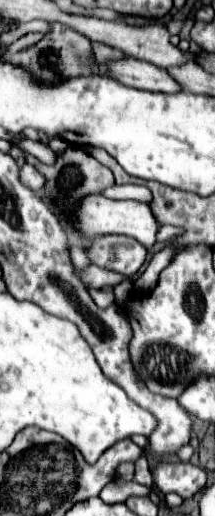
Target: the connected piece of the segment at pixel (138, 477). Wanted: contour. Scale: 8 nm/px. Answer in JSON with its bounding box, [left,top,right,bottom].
[134,455,154,487]

